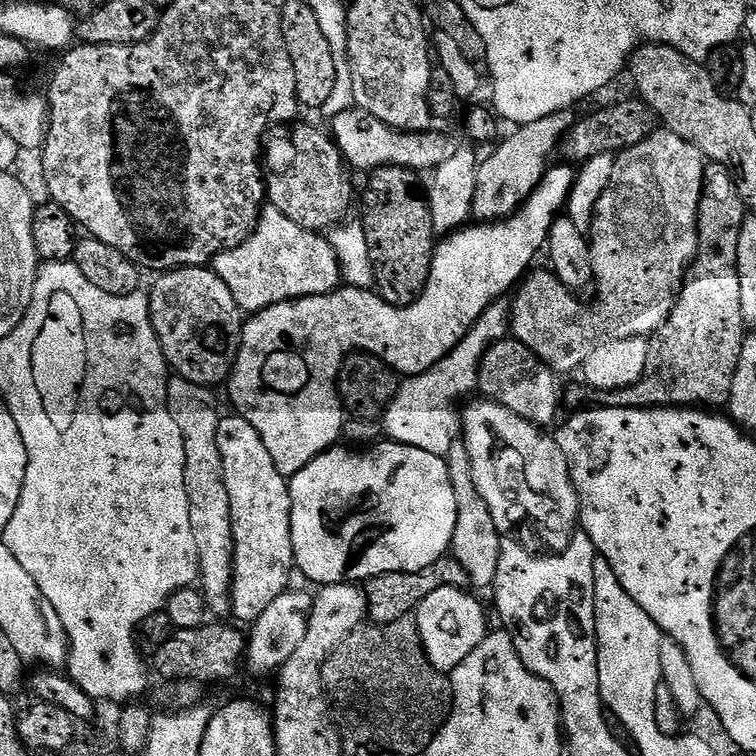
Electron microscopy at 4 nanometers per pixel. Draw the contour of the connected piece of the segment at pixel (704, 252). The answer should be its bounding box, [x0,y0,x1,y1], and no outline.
[594,163,746,410]

